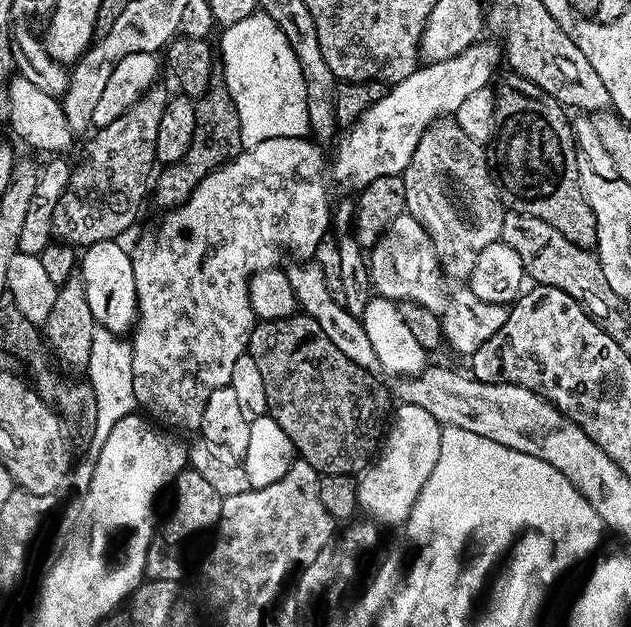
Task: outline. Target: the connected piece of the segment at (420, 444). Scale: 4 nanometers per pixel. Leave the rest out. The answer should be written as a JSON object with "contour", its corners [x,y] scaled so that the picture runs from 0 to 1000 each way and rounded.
{"contour":[[[640,643],[629,644],[626,649],[629,651],[626,656],[623,651],[597,732],[566,766],[566,807],[572,813],[575,810],[590,831],[609,841],[613,841],[612,837],[635,839],[650,825],[651,812],[658,805],[672,770],[677,769],[686,746],[691,745],[693,727],[697,726],[697,694],[700,692],[699,678],[672,649]]]}

